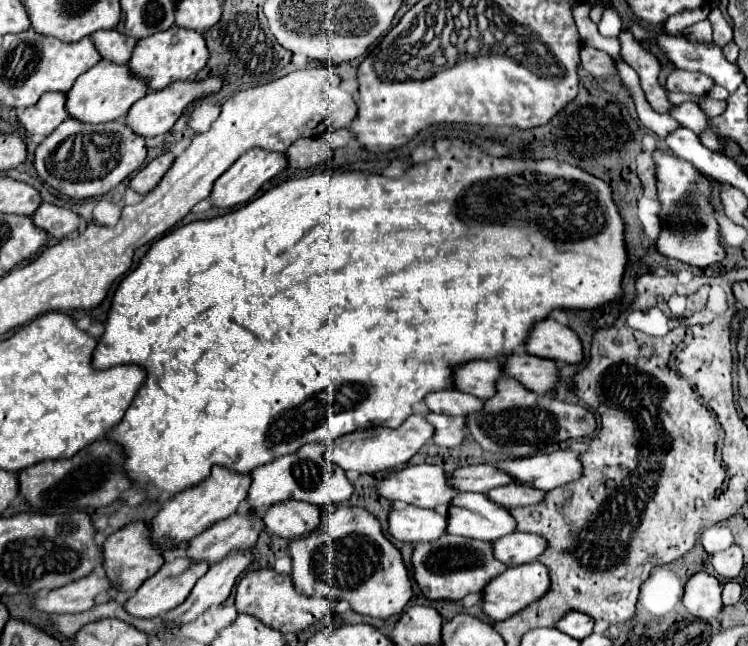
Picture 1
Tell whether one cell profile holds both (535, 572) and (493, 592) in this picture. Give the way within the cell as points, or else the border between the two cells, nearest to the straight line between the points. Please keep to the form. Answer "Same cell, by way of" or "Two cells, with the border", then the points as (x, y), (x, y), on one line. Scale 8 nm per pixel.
Same cell, by way of (513, 589)

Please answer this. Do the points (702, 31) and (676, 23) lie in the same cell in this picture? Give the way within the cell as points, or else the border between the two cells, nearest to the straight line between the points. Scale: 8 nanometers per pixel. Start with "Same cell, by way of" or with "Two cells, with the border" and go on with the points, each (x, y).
Two cells, with the border (679, 36), (679, 34), (683, 30), (686, 30), (688, 27), (691, 27), (696, 23), (700, 23), (700, 21), (704, 21), (708, 18)

